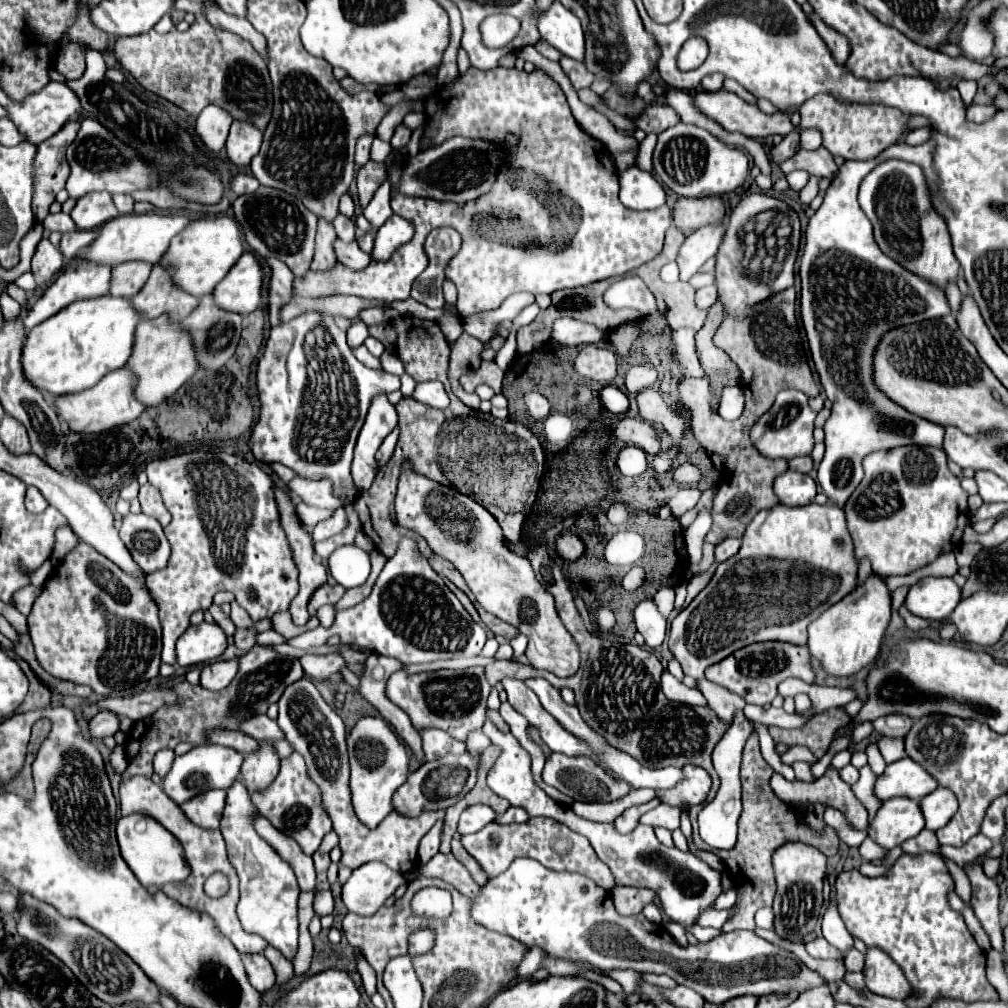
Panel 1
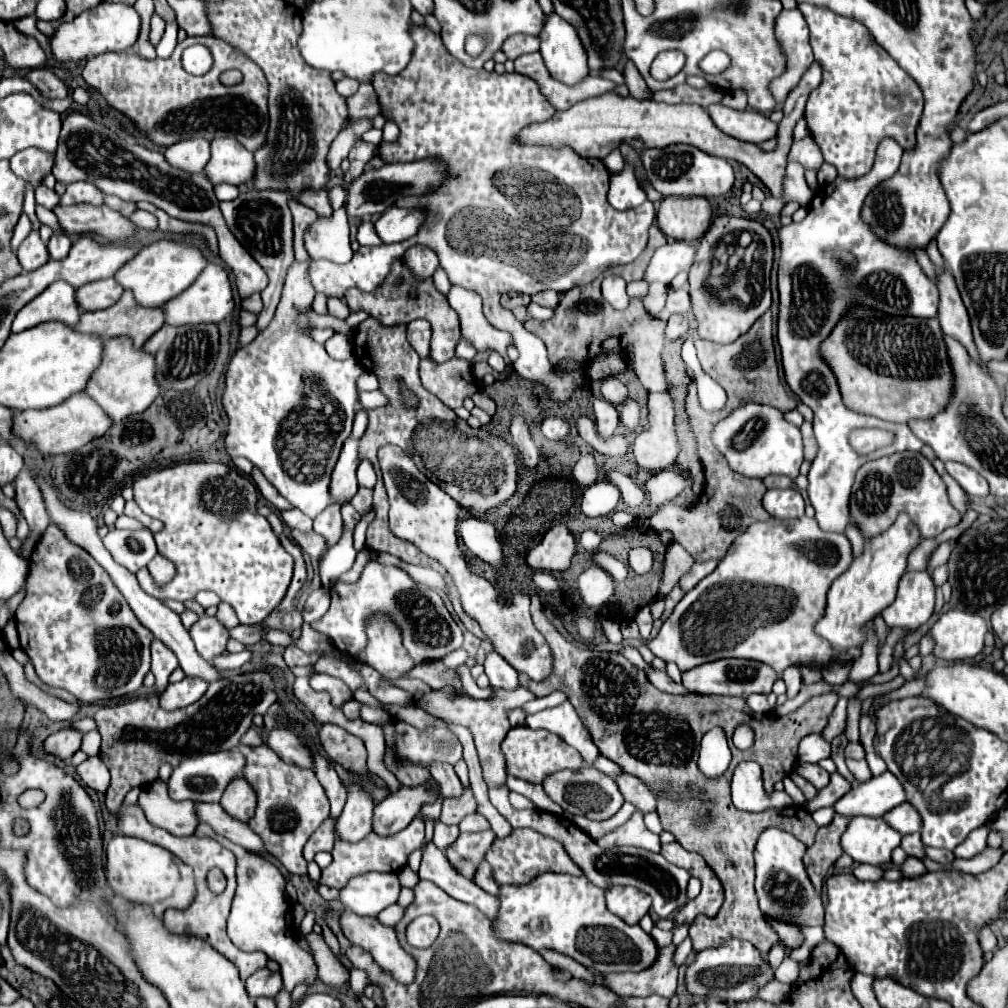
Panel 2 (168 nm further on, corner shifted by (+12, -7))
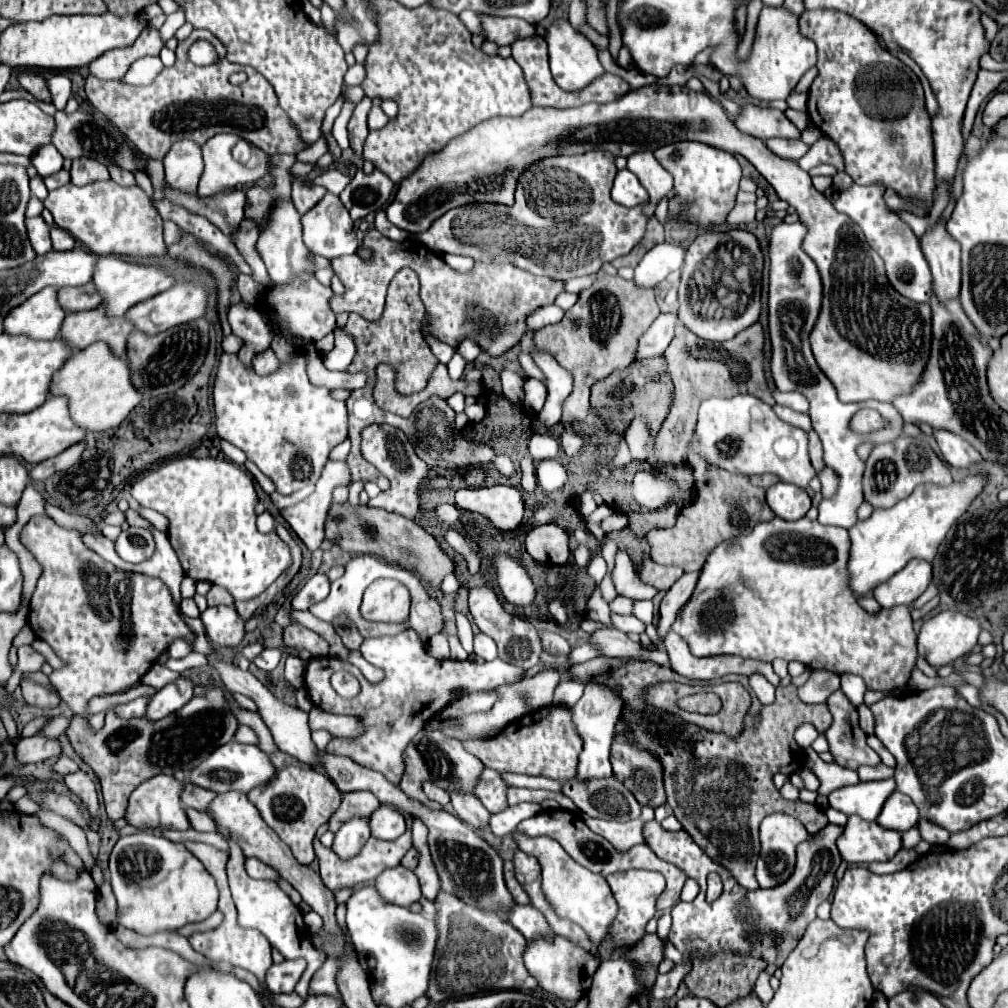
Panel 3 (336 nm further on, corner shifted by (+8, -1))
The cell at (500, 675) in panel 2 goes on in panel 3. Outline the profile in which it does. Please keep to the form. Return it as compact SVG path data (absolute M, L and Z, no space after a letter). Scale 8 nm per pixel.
M484 633L474 635L474 653L476 653L476 657L482 657L484 661L498 659L496 643L488 635L484 635Z

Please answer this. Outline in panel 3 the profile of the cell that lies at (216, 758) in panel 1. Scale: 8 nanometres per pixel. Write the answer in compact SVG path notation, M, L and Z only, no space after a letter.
M226 743L222 747L218 747L214 753L210 753L210 757L206 757L206 761L202 761L198 767L194 767L188 773L188 783L198 785L202 789L210 789L216 793L224 793L230 789L240 789L244 793L248 793L250 789L270 781L270 777L274 777L274 767L268 759L268 755L258 747L258 745L244 745L244 743Z

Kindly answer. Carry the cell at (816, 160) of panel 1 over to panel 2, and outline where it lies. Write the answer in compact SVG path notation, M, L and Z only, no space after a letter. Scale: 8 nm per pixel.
M810 135L794 141L792 151L790 151L790 159L800 161L804 165L804 169L814 169L814 171L818 171L820 165L824 163L820 147L816 145L816 141Z

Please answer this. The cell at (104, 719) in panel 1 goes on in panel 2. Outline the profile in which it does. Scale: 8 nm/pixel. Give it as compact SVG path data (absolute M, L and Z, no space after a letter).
M60 729L48 735L48 739L44 741L44 751L66 761L80 749L80 741L82 741L82 733L72 729Z

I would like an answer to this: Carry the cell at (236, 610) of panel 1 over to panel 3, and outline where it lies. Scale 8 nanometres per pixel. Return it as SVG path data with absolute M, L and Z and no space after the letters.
M212 585L212 589L208 591L206 599L208 599L208 605L230 605L230 607L234 607L232 595L226 589L218 587L218 585Z

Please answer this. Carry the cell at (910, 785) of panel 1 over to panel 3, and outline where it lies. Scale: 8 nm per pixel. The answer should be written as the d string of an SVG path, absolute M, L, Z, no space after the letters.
M890 777L882 781L856 783L850 787L836 789L834 793L830 793L828 801L830 807L846 815L860 815L866 821L876 821L876 817L882 811L882 805L894 791L896 791L896 783Z

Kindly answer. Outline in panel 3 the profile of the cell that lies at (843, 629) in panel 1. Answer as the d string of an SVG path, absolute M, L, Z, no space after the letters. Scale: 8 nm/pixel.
M966 477L960 483L948 487L940 485L920 485L914 493L892 509L874 509L874 513L848 529L852 549L848 559L848 585L856 597L866 597L874 593L878 585L894 577L912 559L934 561L938 545L946 539L946 533L970 507L972 499L982 491L984 479Z

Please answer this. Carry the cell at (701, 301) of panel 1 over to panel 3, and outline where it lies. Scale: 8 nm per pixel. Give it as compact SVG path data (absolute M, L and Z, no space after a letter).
M662 313L652 323L652 327L642 335L642 339L638 343L636 359L646 359L646 357L662 355L666 351L666 347L670 345L670 341L674 339L676 323L678 323L678 315L676 313Z

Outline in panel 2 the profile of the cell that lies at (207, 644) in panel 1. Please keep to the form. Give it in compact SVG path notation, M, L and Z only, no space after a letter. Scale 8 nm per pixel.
M200 617L190 627L190 635L196 643L198 653L206 661L212 661L214 657L222 655L226 651L226 643L230 639L228 629L216 617Z

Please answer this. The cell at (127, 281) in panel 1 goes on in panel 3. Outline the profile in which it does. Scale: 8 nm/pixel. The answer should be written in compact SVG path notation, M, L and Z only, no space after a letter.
M92 283L82 285L82 287L66 287L58 291L58 301L64 307L64 311L84 311L84 309L94 309L102 303L102 295L92 289Z

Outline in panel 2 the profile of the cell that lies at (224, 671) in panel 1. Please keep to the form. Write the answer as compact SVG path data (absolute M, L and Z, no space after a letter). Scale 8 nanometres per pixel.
M184 677L180 683L172 683L166 687L166 691L160 695L160 707L166 711L176 711L176 709L188 707L190 703L198 701L204 695L206 687L208 687L208 683L202 679Z

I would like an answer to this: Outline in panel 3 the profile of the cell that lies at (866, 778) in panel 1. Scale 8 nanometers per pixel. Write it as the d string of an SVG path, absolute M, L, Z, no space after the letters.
M834 691L826 703L834 721L824 735L836 763L850 769L860 765L878 765L880 757L866 745L866 733L858 725L858 711L846 695L842 691Z

